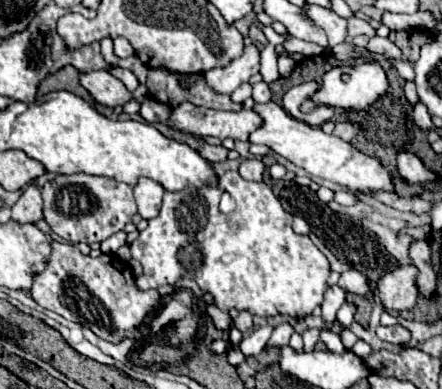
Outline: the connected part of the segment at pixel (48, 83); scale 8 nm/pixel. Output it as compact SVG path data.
M64 66L62 70L58 70L56 74L50 74L38 88L38 96L44 96L48 92L54 92L54 90L68 90L80 98L84 98L86 102L94 104L92 96L86 92L86 88L82 88L80 80L78 80L78 70L72 68L72 66Z

